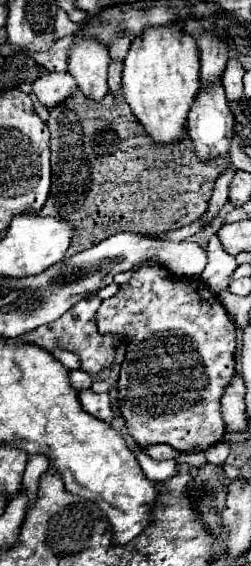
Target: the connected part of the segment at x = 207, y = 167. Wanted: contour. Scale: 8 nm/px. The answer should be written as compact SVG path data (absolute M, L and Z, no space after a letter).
M76 91L76 95L66 99L66 103L60 103L50 111L48 127L52 133L52 185L46 205L38 211L38 215L66 219L74 227L74 237L66 257L122 231L160 235L188 225L208 209L214 181L218 173L230 165L228 155L218 159L218 163L198 163L188 135L176 145L150 143L142 127L134 121L128 103L122 99L122 91L116 97L108 93L102 103L90 103L90 99Z

